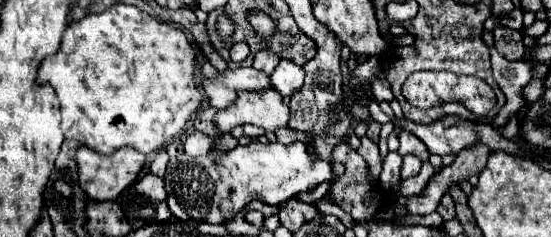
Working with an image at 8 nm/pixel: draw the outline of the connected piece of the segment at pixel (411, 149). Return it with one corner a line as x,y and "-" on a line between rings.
400,131
398,139
400,139
400,149
398,149
398,153
400,153
402,157
404,157
404,155
416,155
416,157
420,157
422,161
428,161
430,153
428,153
426,145
424,145
416,135
412,135
410,131

